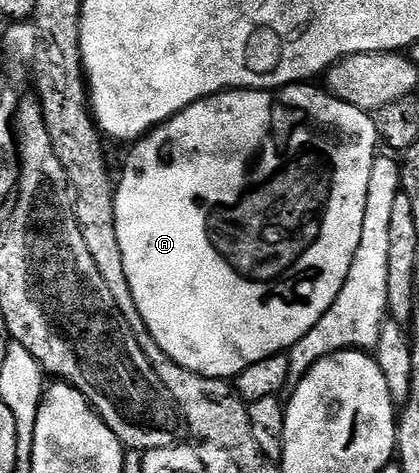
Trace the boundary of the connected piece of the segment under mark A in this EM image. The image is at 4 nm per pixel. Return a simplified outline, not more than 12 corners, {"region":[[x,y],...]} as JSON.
{"region":[[223,90],[129,149],[118,248],[232,380],[334,304],[376,120]]}

